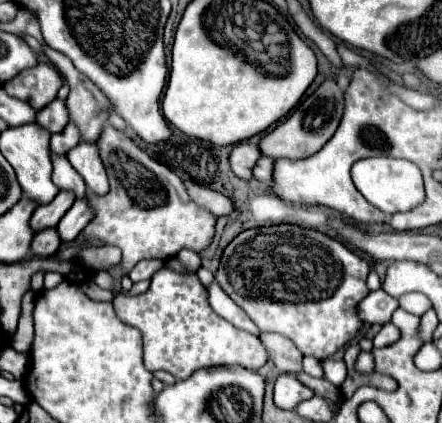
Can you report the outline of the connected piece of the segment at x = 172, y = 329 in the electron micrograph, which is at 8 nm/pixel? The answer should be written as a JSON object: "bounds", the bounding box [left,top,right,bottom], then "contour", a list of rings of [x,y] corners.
{"bounds":[112,268,268,380],"contour":[[[162,268],[152,276],[152,284],[144,294],[118,294],[112,304],[122,322],[142,332],[144,366],[150,372],[166,370],[174,378],[186,380],[192,372],[202,368],[242,366],[258,370],[268,360],[258,336],[234,328],[210,308],[208,292],[196,274],[180,274],[172,268]]]}

